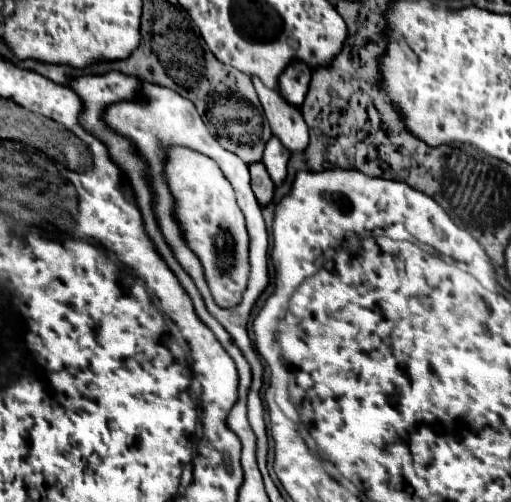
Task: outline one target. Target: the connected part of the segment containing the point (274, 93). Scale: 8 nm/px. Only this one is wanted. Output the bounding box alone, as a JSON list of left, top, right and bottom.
[251,78,309,152]

